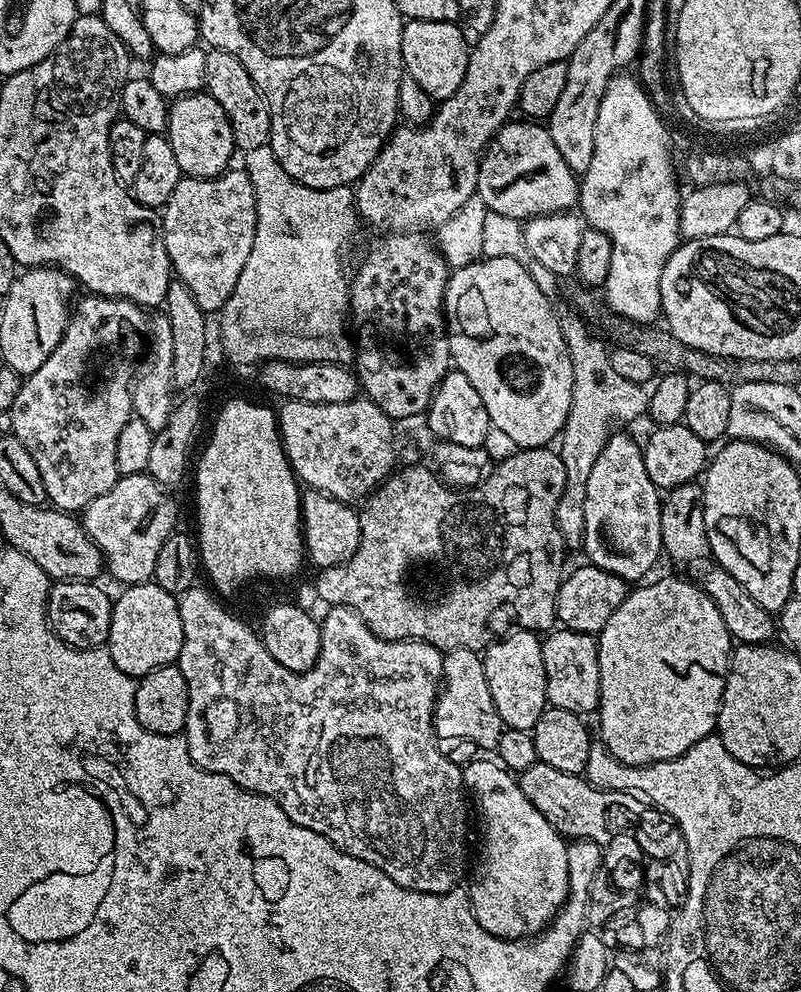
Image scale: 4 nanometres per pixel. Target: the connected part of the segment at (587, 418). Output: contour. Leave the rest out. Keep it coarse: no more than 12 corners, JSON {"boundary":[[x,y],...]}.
{"boundary":[[560,302],[570,414],[558,437],[565,545],[584,542],[586,482],[614,429],[647,413],[645,385]]}

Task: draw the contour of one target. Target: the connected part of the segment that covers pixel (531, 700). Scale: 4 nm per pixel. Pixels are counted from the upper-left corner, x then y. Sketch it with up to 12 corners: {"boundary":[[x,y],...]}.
{"boundary":[[513,630],[482,659],[498,718],[531,732],[548,704],[541,637]]}

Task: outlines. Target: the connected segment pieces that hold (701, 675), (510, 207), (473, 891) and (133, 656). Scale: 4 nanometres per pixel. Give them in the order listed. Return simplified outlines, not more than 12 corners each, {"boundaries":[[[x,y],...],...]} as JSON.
{"boundaries":[[[691,579],[633,587],[598,633],[618,762],[713,735],[734,647]],[[543,123],[504,124],[476,195],[521,222],[575,209],[577,173]],[[492,760],[462,768],[484,845],[466,891],[484,932],[543,933],[568,844]],[[154,582],[115,597],[107,649],[139,678],[175,665],[177,597]]]}

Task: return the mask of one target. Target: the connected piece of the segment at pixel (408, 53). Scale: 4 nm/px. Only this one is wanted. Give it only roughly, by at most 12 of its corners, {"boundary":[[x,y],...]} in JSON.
{"boundary":[[409,20],[402,58],[437,102],[449,100],[468,69],[459,23]]}

